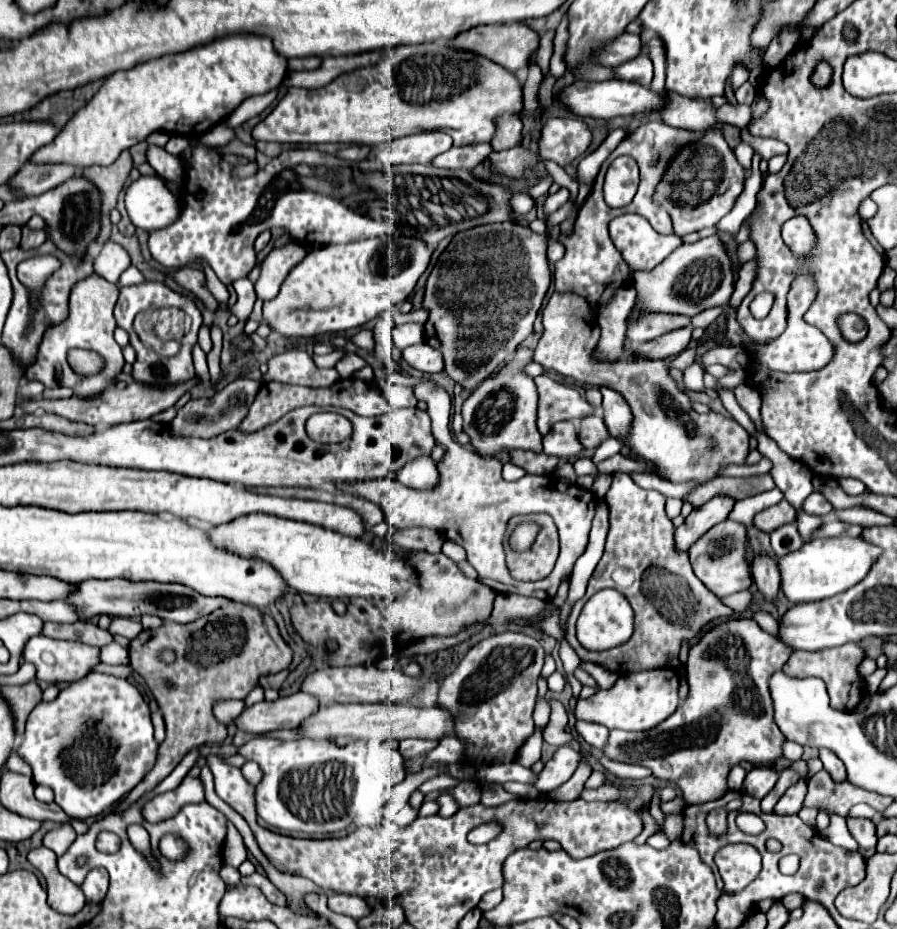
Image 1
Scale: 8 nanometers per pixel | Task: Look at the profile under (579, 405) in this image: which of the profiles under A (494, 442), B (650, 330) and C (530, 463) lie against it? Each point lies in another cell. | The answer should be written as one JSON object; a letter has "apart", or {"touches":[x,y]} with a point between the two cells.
{"A":{"touches":[536,408]},"B":"apart","C":"apart"}

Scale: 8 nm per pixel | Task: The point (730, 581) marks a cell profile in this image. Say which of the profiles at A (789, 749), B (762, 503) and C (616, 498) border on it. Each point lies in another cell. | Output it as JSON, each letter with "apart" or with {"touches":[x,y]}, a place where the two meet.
{"A":"apart","B":{"touches":[738,521]},"C":{"touches":[699,578]}}

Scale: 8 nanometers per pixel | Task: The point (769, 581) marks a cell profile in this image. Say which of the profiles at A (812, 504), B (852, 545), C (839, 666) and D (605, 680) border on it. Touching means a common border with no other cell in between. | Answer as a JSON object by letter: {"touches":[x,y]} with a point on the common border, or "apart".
{"A":"apart","B":{"touches":[779,575]},"C":"apart","D":"apart"}

